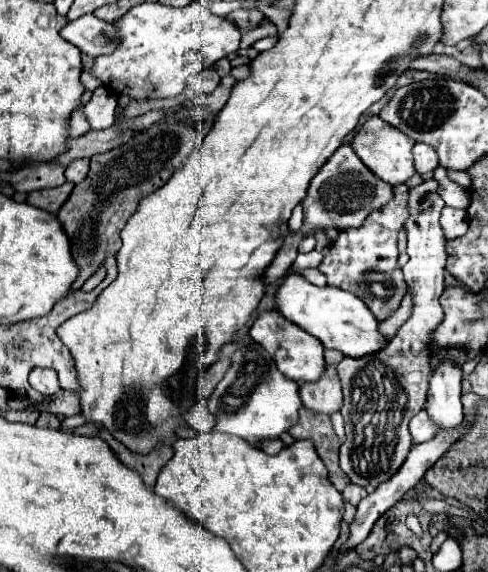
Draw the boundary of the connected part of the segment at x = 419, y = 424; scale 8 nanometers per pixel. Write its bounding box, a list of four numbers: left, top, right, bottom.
[409,410,435,444]

